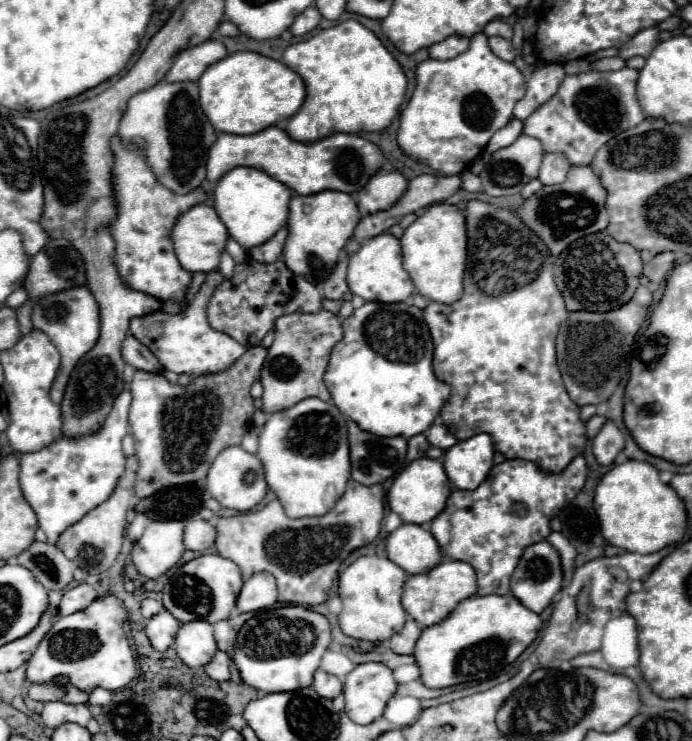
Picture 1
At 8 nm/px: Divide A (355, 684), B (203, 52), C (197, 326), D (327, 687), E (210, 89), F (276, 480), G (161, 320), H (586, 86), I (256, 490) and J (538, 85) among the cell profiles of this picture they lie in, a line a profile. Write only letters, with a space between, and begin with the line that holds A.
A
B
C G
D
E
F
H
I
J

